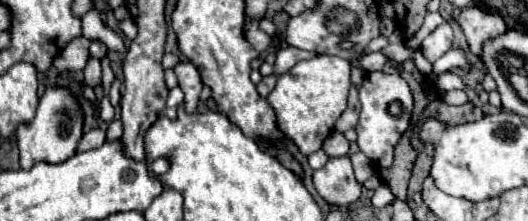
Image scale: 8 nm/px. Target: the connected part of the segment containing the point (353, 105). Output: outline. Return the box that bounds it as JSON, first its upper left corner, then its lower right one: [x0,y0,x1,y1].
[336,85,360,133]

